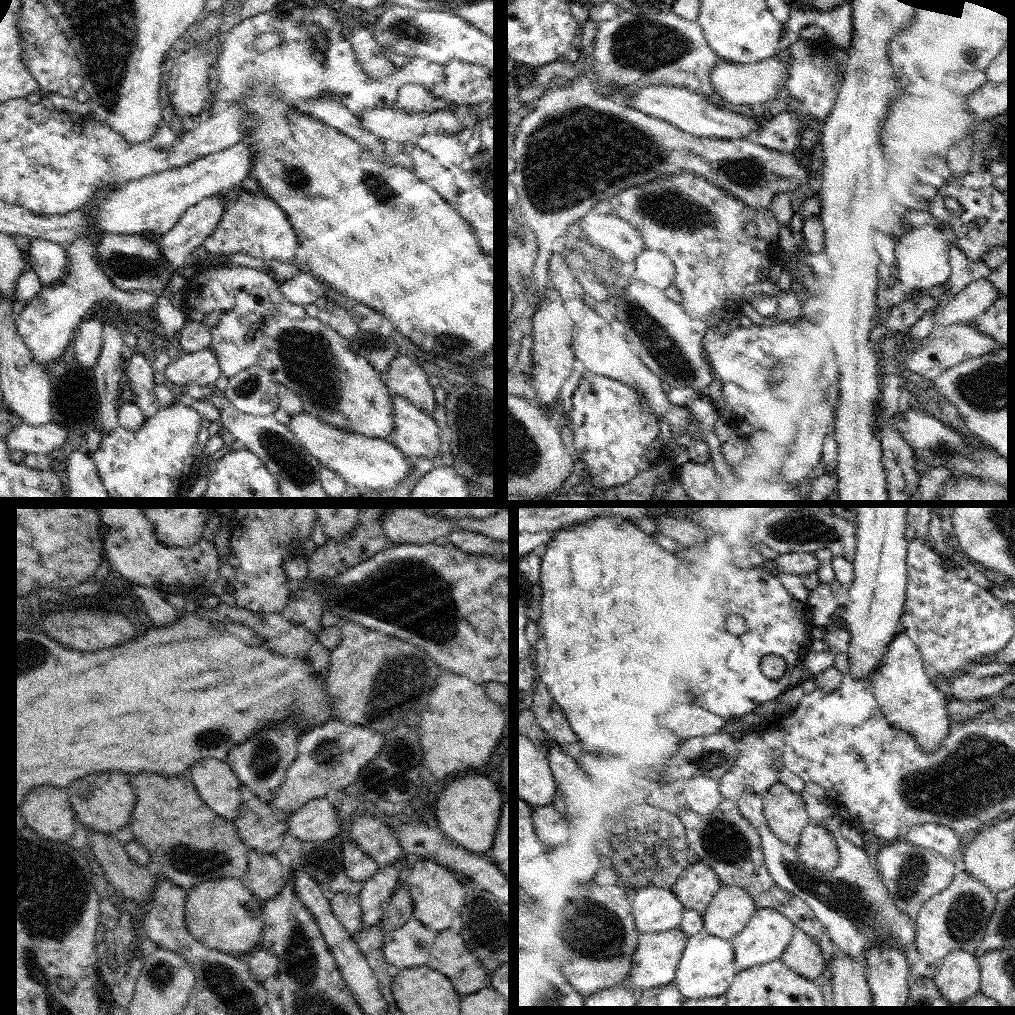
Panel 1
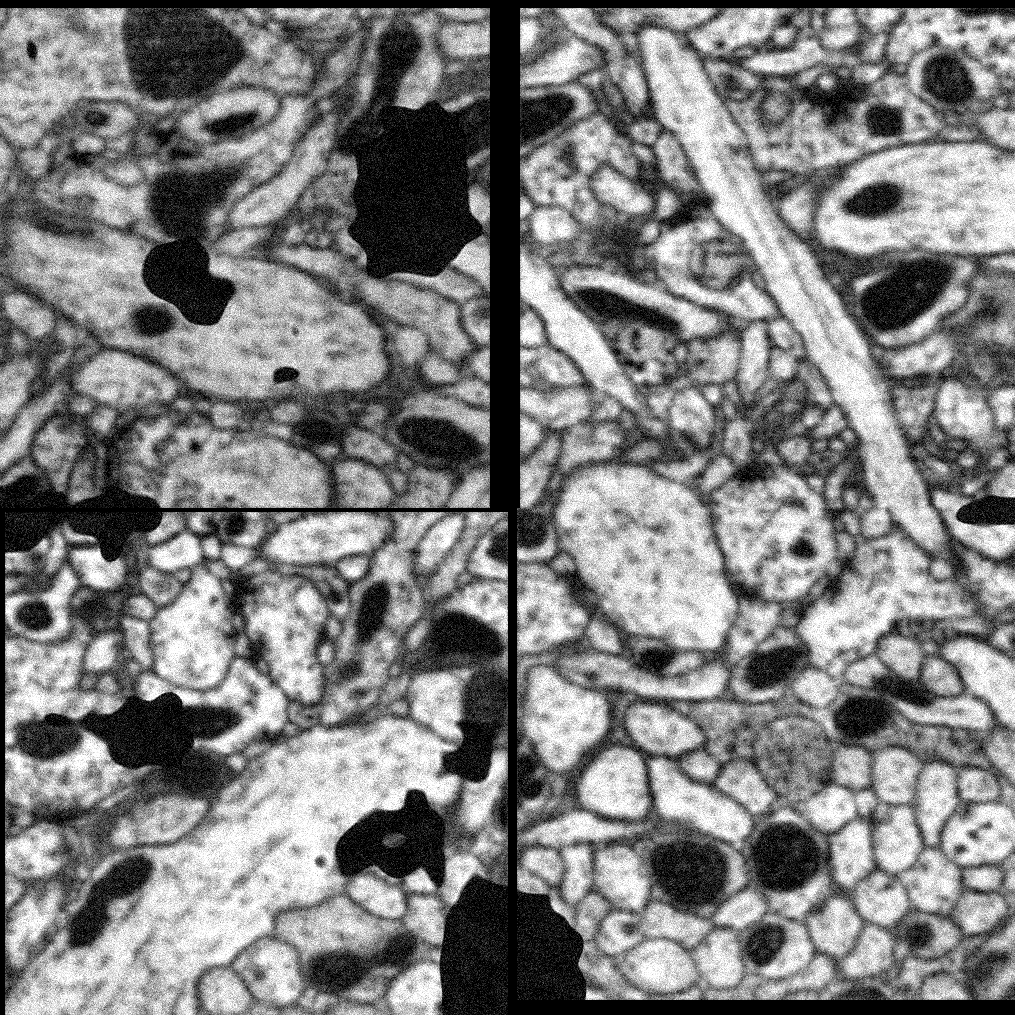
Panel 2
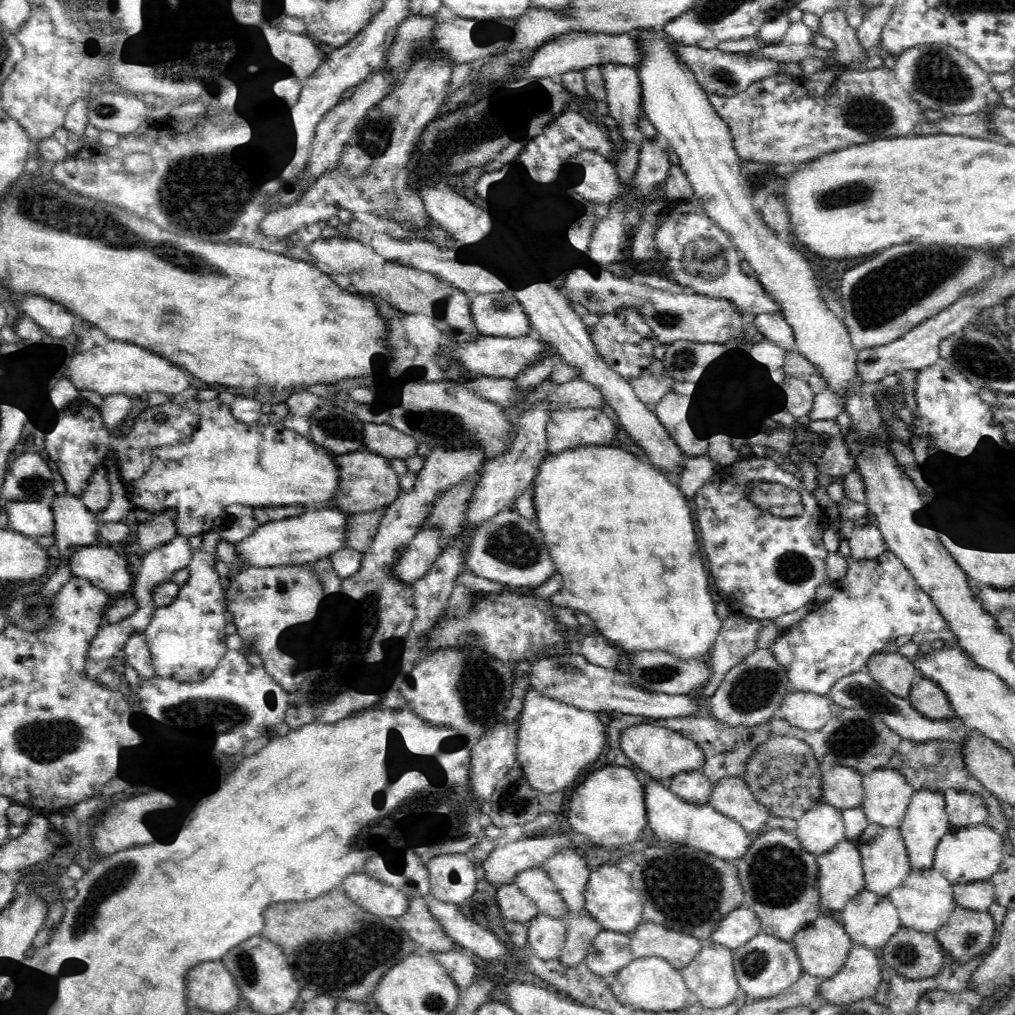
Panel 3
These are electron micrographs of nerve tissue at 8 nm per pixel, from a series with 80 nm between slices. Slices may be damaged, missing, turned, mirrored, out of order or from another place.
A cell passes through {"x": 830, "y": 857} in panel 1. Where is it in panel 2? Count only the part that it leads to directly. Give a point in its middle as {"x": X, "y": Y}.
{"x": 938, "y": 676}

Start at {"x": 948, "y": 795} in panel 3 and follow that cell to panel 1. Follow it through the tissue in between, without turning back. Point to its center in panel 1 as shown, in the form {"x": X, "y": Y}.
{"x": 801, "y": 956}

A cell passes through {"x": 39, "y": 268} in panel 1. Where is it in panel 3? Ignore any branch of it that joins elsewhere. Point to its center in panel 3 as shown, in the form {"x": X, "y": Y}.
{"x": 35, "y": 519}

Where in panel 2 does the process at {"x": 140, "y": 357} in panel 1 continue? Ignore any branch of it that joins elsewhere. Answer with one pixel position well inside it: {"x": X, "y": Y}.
{"x": 163, "y": 589}

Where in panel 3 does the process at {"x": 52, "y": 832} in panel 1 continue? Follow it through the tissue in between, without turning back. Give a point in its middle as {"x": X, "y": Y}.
{"x": 212, "y": 987}

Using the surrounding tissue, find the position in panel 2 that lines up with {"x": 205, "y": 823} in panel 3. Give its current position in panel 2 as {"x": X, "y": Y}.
{"x": 209, "y": 827}

